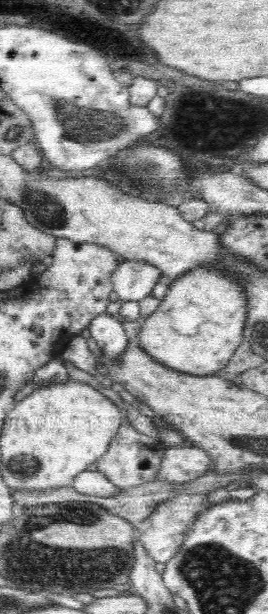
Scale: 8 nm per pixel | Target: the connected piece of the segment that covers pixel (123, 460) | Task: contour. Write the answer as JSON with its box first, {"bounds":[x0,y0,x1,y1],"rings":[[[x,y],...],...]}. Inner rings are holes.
{"bounds":[96,421,165,490],"rings":[[[125,421],[119,427],[116,436],[112,438],[106,454],[96,460],[97,471],[108,477],[112,485],[120,490],[138,487],[157,480],[156,476],[160,472],[160,462],[165,449],[158,438],[140,434],[136,428]]]}

